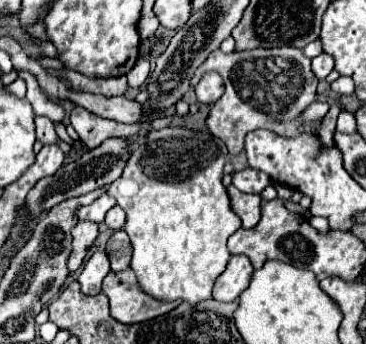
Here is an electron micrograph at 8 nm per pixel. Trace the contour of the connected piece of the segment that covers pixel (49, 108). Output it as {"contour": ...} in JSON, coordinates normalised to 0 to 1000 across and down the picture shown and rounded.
{"contour":[[[49,209],[49,221],[55,221],[55,227],[71,238],[71,250],[77,250],[71,285],[82,291],[87,320],[93,320],[98,331],[115,331],[115,337],[142,343],[148,355],[164,355],[169,337],[175,337],[169,308],[153,302],[153,297],[142,297],[142,291],[131,291],[131,279],[109,262],[98,221],[82,221],[82,215],[71,215],[71,209]]]}

